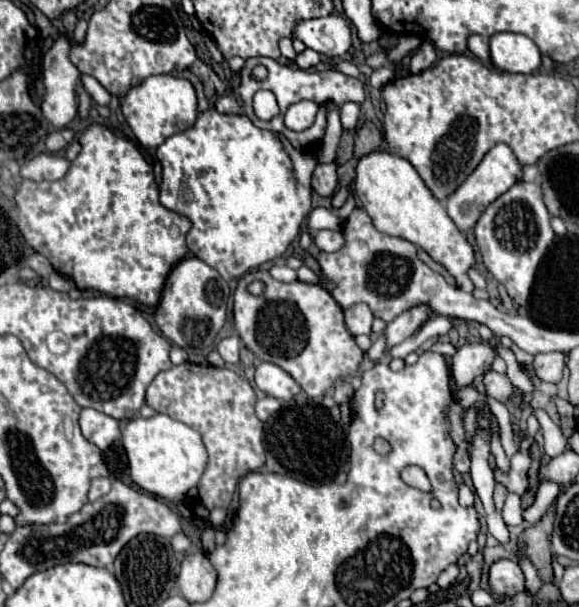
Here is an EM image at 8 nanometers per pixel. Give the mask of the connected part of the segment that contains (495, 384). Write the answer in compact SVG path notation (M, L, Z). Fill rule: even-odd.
M492 369L484 373L484 385L486 385L486 397L492 397L500 403L508 403L514 395L514 385L510 383L508 375L500 375Z

